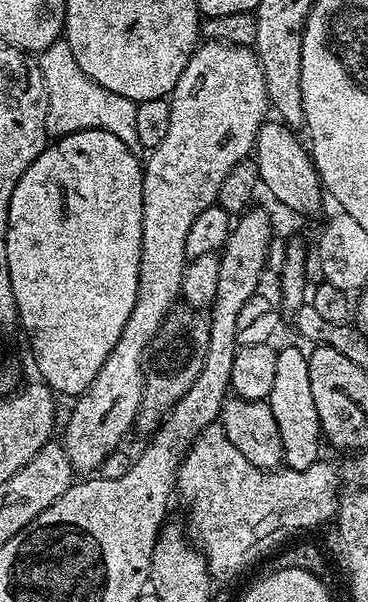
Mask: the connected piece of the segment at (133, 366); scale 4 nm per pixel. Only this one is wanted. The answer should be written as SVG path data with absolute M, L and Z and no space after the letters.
M209 41L195 49L184 73L180 73L180 81L176 81L168 98L172 109L168 134L158 147L149 152L150 160L145 160L142 173L142 252L136 305L132 305L128 325L124 325L124 333L120 333L116 349L108 353L108 361L104 361L100 373L96 373L96 381L92 381L87 391L73 400L74 408L71 409L70 420L66 423L64 446L68 461L78 473L97 472L104 457L119 450L123 446L122 438L129 433L130 427L132 431L135 426L142 404L142 372L150 342L158 335L166 316L175 310L182 294L182 274L188 262L184 249L188 229L192 229L196 217L200 217L204 209L217 204L220 184L224 182L224 176L232 170L232 165L253 152L258 130L267 122L266 111L271 106L268 91L265 89L264 71L254 51L248 47L237 47L234 43Z

